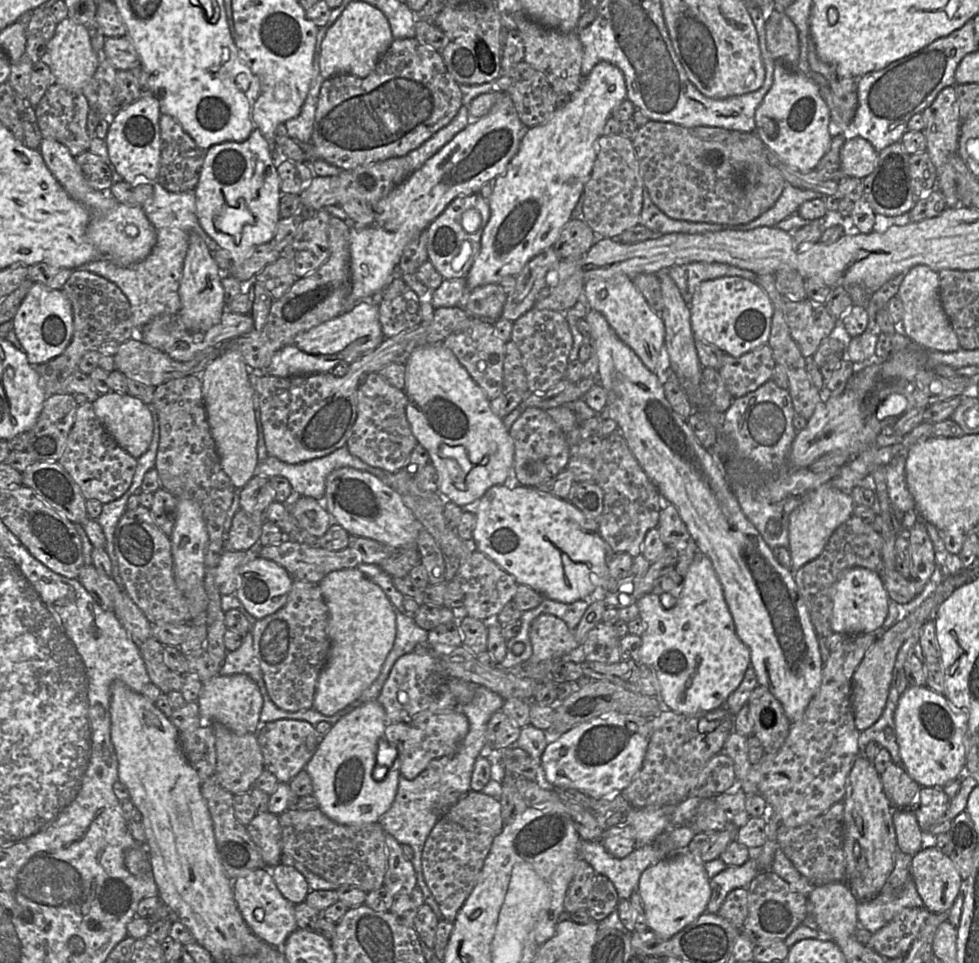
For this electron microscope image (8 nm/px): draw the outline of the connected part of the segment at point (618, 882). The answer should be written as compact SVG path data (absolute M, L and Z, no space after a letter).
M581 839L579 854L597 875L611 880L618 897L624 900L629 900L632 893L637 891L642 873L662 860L662 852L653 844L638 847L625 858L619 859L607 852L601 841Z

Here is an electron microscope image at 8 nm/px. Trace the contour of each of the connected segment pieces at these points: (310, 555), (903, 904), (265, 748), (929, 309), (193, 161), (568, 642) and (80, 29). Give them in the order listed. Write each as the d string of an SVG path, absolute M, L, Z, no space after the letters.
M285 539L272 546L259 549L259 557L281 565L294 580L318 584L328 573L357 567L361 563L360 554L346 547L333 551L312 547L295 539Z
M911 877L900 892L881 893L871 900L859 902L858 927L863 927L874 934L904 908L921 907L924 907L924 904Z
M280 719L261 724L256 735L263 756L264 769L274 774L279 782L284 783L290 782L305 768L321 739L314 725L293 719Z
M927 265L914 266L906 273L898 295L904 307L903 318L899 324L900 330L917 347L941 352L953 352L960 348L958 337L941 304L938 272Z
M162 114L159 126L160 170L156 182L174 193L195 189L206 151L196 145L172 116Z
M540 614L530 627L533 653L529 659L516 666L535 666L548 658L561 658L580 646L567 624L553 614Z
M70 17L59 22L53 38L47 43L46 63L51 69L53 83L72 91L81 92L99 65L98 56L92 47L87 27L75 22Z

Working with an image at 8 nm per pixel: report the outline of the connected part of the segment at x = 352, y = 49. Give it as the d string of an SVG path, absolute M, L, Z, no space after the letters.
M352 1L322 40L318 59L320 73L324 79L338 74L364 78L372 73L393 40L389 23L380 10L366 2Z

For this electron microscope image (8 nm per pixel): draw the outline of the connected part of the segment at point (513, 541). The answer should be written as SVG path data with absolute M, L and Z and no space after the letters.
M494 485L480 498L476 517L473 541L477 550L511 574L518 584L530 586L545 598L562 603L583 600L598 587L605 589L606 541L600 535L599 522L586 517L569 500L536 487L518 485L510 489L505 485Z

